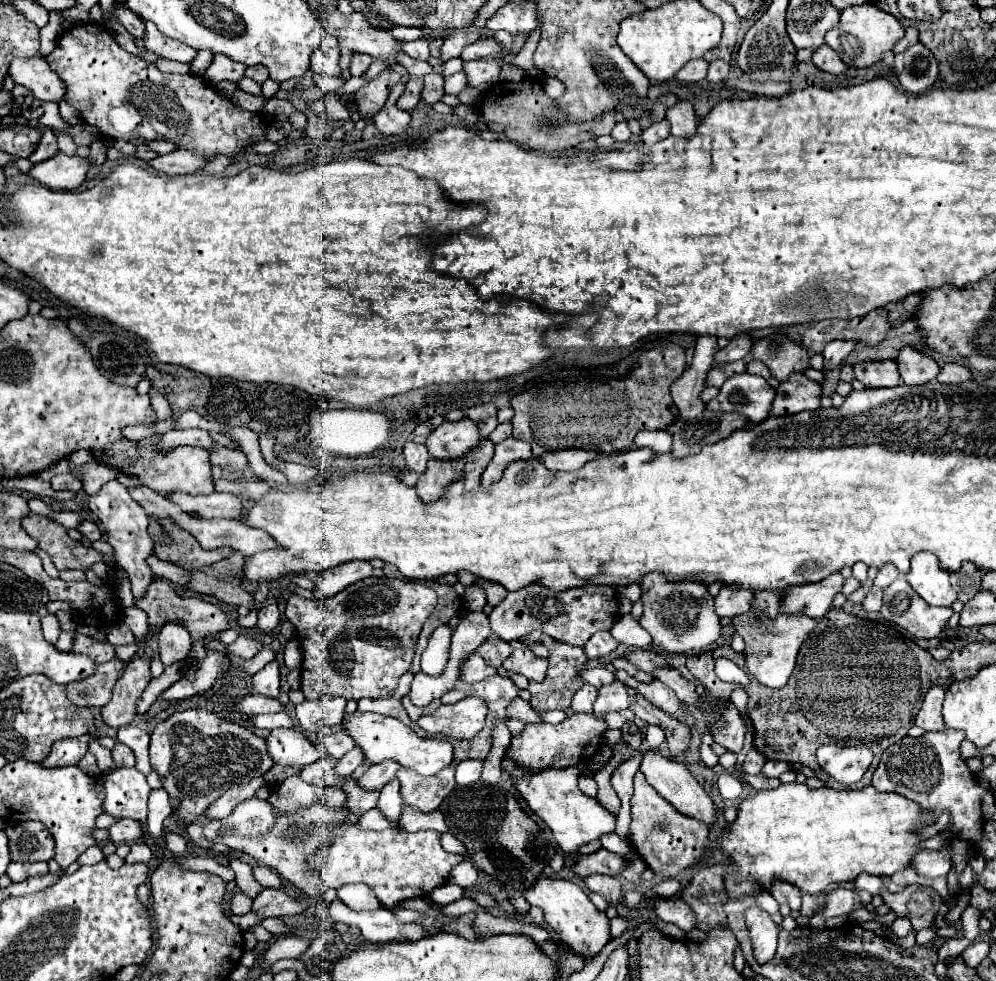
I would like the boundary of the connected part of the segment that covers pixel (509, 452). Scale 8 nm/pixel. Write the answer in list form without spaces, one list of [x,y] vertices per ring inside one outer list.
[[[507,438],[499,444],[495,444],[495,454],[489,462],[489,466],[485,468],[485,472],[481,474],[481,486],[489,488],[491,484],[495,484],[497,480],[501,480],[505,468],[515,462],[515,460],[525,460],[531,458],[531,448],[527,442],[523,440],[513,440]]]

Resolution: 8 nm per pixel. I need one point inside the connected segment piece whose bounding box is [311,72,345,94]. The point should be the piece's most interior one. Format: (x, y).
(327, 83)

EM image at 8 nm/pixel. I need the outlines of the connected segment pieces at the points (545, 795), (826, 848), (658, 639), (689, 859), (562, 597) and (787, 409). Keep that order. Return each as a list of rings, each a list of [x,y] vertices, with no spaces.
[[[577,766],[573,768],[545,768],[533,776],[513,780],[529,808],[543,818],[551,828],[559,848],[565,854],[575,854],[581,846],[599,840],[603,834],[615,832],[615,816],[603,808],[597,798],[585,796],[577,786]]]
[[[793,782],[793,784],[781,784],[779,788],[775,790],[761,790],[753,796],[747,796],[743,798],[741,806],[739,806],[739,814],[737,814],[737,820],[731,824],[731,830],[725,832],[723,836],[723,850],[725,850],[725,856],[739,864],[739,870],[733,870],[733,872],[725,872],[725,888],[729,892],[729,896],[733,898],[739,898],[743,894],[749,894],[757,888],[769,888],[771,882],[775,878],[781,878],[781,880],[787,880],[791,884],[795,884],[797,888],[809,892],[809,894],[819,894],[821,890],[825,890],[829,884],[833,882],[855,882],[855,878],[863,872],[867,874],[875,874],[875,876],[893,876],[895,872],[899,870],[905,870],[905,868],[911,868],[911,858],[921,852],[921,838],[917,836],[917,830],[923,828],[923,808],[919,808],[919,804],[915,804],[913,800],[901,796],[901,794],[895,794],[895,792],[877,792],[873,786],[865,786],[861,790],[833,790],[833,788],[815,788],[811,790],[807,784],[799,784],[799,782]]]
[[[649,572],[641,578],[641,602],[643,616],[641,626],[653,636],[653,644],[669,654],[691,654],[711,646],[721,636],[721,620],[713,606],[713,596],[707,590],[707,582],[697,578],[667,580],[663,572]]]
[[[641,772],[635,774],[635,794],[631,800],[631,832],[629,842],[643,852],[645,864],[655,872],[661,874],[667,870],[667,878],[675,878],[681,870],[697,864],[707,848],[709,840],[709,828],[705,824],[699,824],[699,820],[691,820],[689,816],[683,816],[663,800],[651,784],[647,784],[645,776]]]
[[[537,582],[509,592],[509,596],[493,608],[489,614],[491,630],[501,640],[521,640],[533,630],[541,630],[557,642],[585,646],[585,642],[599,630],[611,630],[615,620],[619,618],[619,602],[613,586],[603,584],[585,584],[581,588],[567,590],[549,590]]]
[[[791,374],[789,380],[779,384],[771,414],[787,416],[803,410],[817,410],[819,406],[821,406],[821,386],[809,380],[805,374]]]

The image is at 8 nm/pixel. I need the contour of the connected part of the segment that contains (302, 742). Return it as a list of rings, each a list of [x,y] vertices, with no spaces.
[[[295,728],[273,730],[267,738],[267,750],[275,762],[287,766],[307,766],[323,756],[321,750],[311,744],[303,732],[297,732]]]

